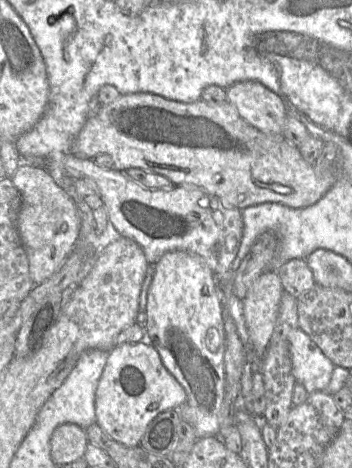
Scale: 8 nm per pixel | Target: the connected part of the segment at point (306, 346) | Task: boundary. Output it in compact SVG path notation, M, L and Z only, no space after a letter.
M300 328L290 333L292 373L309 394L328 391L335 365Z

